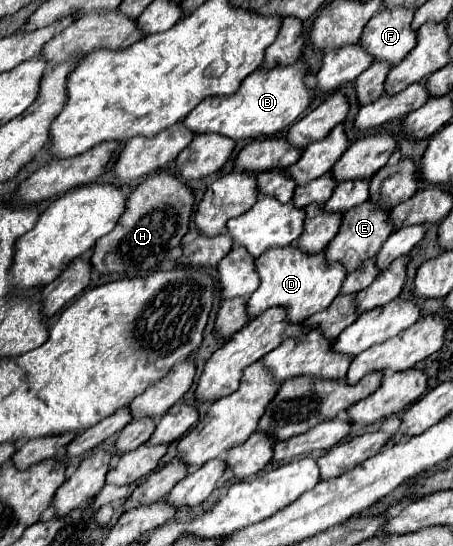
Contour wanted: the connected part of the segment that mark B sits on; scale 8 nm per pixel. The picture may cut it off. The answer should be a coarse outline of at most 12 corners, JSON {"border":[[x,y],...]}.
{"border":[[305,61],[255,71],[183,123],[235,141],[271,137],[311,105]]}

